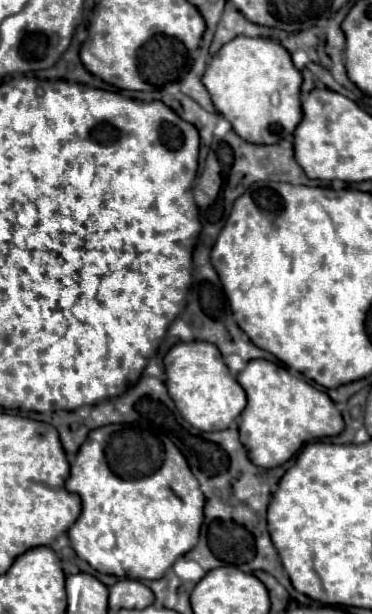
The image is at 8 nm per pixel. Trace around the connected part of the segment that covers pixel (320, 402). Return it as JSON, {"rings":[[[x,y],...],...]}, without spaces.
{"rings":[[[251,360],[247,368],[237,376],[237,382],[243,386],[247,394],[247,406],[241,412],[241,422],[239,422],[241,444],[247,448],[247,456],[251,458],[251,462],[255,462],[261,468],[281,466],[289,458],[293,458],[305,444],[325,436],[337,436],[343,432],[341,426],[343,418],[333,400],[323,390],[317,390],[313,384],[289,374],[289,370],[279,364],[273,364],[269,360]]]}

